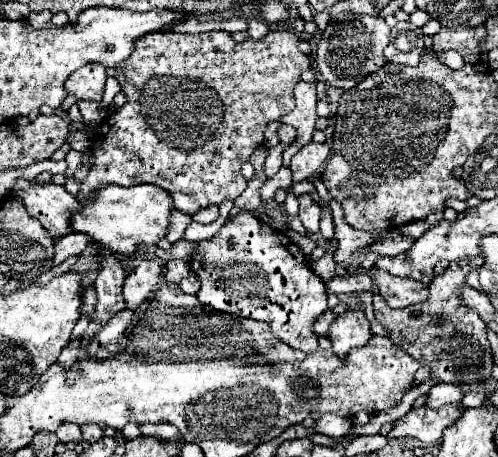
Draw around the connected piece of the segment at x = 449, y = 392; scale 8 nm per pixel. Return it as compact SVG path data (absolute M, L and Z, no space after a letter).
M438 383L438 385L434 385L430 389L428 395L430 395L430 399L428 399L426 405L432 407L432 409L442 407L446 403L460 403L462 397L464 397L462 389L458 385L454 385L454 383Z

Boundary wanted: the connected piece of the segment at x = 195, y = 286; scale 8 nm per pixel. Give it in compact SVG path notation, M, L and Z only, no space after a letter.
M192 273L190 277L186 277L186 279L182 279L180 283L180 289L184 291L184 293L188 293L188 295L196 295L198 293L198 289L200 289L200 281L198 281L198 277Z

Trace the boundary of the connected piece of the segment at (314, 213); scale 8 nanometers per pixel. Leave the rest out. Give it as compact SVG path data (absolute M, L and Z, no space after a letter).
M308 193L300 195L298 197L300 201L300 219L302 219L302 225L306 227L308 233L316 233L318 231L318 221L320 221L320 207L312 201L312 197Z

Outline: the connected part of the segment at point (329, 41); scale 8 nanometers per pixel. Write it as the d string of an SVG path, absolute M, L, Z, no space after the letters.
M340 13L336 21L328 21L322 39L316 51L316 63L320 69L320 77L338 89L352 89L364 77L376 73L386 65L384 49L390 43L390 27L380 17L358 15L358 13Z

